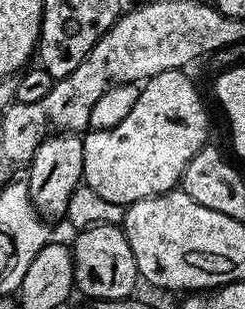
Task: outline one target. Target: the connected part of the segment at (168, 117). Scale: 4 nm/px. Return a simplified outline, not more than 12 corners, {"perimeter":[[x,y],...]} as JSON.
{"perimeter":[[173,69],[82,137],[86,187],[123,206],[179,188],[207,144]]}

